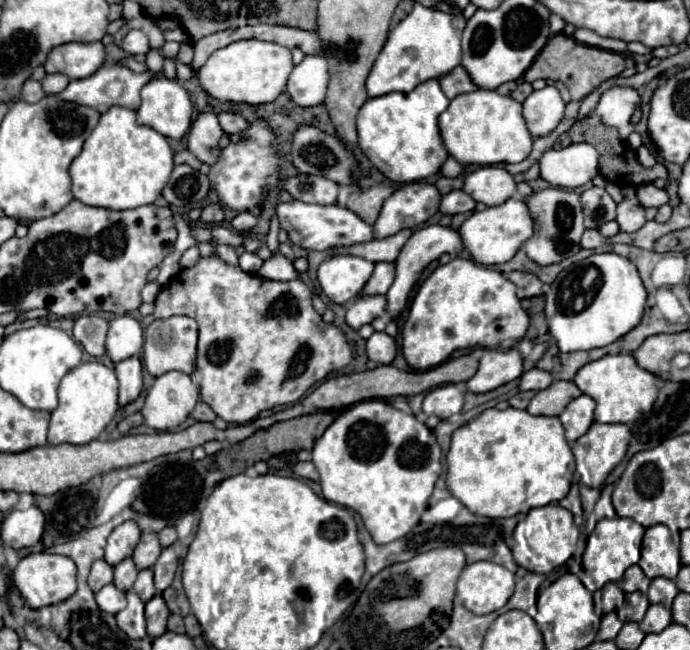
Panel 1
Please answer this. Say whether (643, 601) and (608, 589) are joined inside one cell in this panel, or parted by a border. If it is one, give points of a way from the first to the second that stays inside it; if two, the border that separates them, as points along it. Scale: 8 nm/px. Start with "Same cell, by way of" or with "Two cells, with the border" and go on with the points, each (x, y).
Two cells, with the border (616, 611), (619, 608), (621, 608), (621, 606), (623, 606), (625, 602), (626, 593)

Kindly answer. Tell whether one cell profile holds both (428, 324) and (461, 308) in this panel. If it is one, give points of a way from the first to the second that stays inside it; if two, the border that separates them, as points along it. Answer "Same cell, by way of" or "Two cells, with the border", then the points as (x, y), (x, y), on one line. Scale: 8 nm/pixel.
Same cell, by way of (444, 313)

